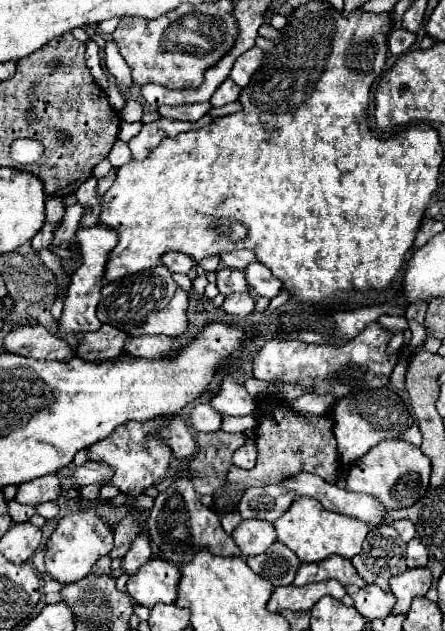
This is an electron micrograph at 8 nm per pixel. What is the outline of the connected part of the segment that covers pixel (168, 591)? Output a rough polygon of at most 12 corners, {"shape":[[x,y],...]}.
{"shape":[[149,559],[127,581],[135,603],[175,603],[179,569]]}

